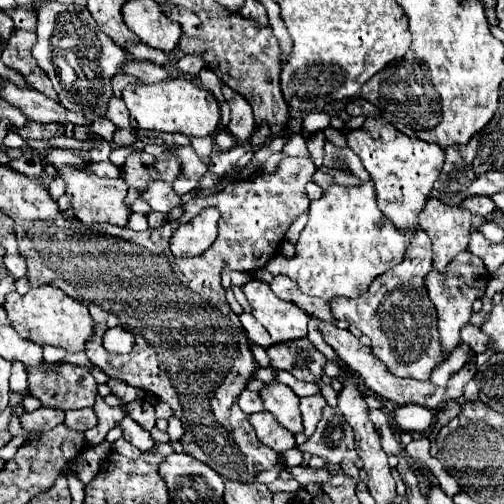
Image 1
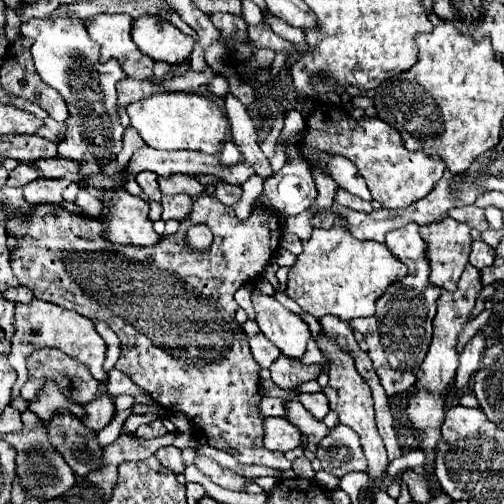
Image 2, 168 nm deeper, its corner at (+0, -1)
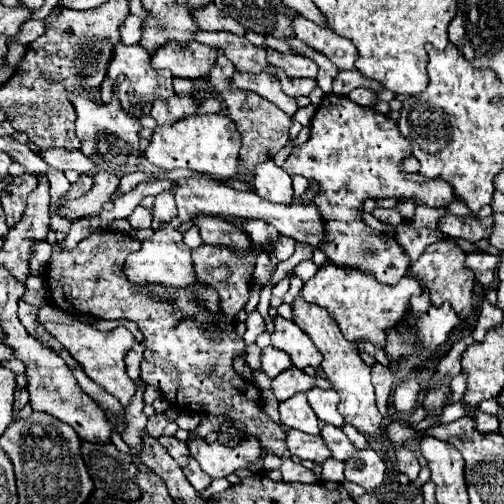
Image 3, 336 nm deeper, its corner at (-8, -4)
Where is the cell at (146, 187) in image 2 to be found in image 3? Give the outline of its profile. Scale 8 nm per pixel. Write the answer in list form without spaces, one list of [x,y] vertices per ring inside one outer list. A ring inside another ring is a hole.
[[[160,192],[156,196],[156,204],[154,204],[154,214],[152,214],[152,228],[160,228],[160,224],[170,222],[176,216],[176,204],[170,192]]]

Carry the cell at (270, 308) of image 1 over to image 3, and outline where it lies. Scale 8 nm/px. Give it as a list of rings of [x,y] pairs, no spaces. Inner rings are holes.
[[[276,316],[272,346],[286,352],[296,368],[320,368],[322,354],[316,350],[314,342],[304,334],[304,330],[300,330],[292,320]]]

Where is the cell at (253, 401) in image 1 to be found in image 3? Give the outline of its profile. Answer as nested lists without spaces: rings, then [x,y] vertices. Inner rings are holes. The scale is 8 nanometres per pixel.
[[[296,394],[280,402],[280,418],[290,428],[296,428],[300,432],[314,434],[314,436],[320,434],[320,420],[316,418],[316,414],[312,414],[306,394]]]

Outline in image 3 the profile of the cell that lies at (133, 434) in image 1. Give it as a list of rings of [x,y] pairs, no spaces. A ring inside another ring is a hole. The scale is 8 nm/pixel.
[[[190,458],[190,464],[184,468],[184,474],[186,474],[188,482],[196,488],[196,492],[206,490],[212,482],[212,478],[208,478],[208,474],[204,474],[204,470],[200,470],[200,466],[196,466],[194,458]]]

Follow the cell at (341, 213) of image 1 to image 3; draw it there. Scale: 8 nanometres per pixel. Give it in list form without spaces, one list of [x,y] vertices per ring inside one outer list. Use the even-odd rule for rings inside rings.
[[[326,264],[326,266],[318,268],[318,274],[312,280],[308,280],[304,284],[304,288],[300,290],[300,294],[306,302],[318,304],[328,310],[328,314],[336,320],[344,338],[348,338],[348,342],[356,344],[358,350],[366,342],[384,350],[386,332],[396,328],[398,322],[404,320],[410,298],[420,292],[422,292],[420,284],[410,276],[404,276],[396,286],[386,286],[386,284],[380,284],[370,274],[364,274],[360,270],[344,270],[334,264]]]

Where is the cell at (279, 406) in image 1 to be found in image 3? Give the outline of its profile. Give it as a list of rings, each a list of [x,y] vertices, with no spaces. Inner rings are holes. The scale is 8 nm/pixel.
[[[324,424],[320,436],[322,436],[324,442],[328,444],[328,448],[330,448],[330,452],[332,452],[332,456],[334,456],[336,460],[346,462],[346,460],[352,458],[352,454],[356,452],[356,448],[354,448],[354,444],[348,440],[348,436],[346,436],[340,428],[336,428],[336,426]]]

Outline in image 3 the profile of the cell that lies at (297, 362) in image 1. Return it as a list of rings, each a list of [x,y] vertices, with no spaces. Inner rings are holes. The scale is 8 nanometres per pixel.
[[[294,366],[290,370],[284,370],[272,380],[272,392],[278,402],[284,402],[286,398],[298,392],[308,392],[310,388],[314,388],[314,376],[308,376],[306,372]]]

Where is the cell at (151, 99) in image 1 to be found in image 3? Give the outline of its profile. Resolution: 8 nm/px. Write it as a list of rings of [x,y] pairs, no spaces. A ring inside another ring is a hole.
[[[210,114],[210,116],[190,116],[172,126],[158,126],[152,134],[152,142],[146,148],[144,156],[150,164],[164,168],[166,172],[174,168],[194,170],[218,182],[234,180],[238,174],[238,150],[240,150],[240,134],[236,124],[226,114]]]

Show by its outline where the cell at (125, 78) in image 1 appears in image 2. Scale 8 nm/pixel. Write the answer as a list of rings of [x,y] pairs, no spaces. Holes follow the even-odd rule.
[[[122,79],[116,87],[118,91],[118,111],[120,111],[120,119],[122,119],[122,125],[126,127],[128,125],[128,115],[126,115],[126,105],[130,105],[132,101],[138,101],[138,99],[144,99],[144,97],[150,97],[158,91],[164,91],[160,89],[154,81],[140,81],[140,79]]]

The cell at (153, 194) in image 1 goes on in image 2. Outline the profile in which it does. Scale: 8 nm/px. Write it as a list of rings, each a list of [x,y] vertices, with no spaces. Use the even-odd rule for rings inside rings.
[[[162,195],[160,199],[162,207],[164,207],[164,213],[162,213],[162,219],[182,219],[188,215],[190,211],[190,205],[192,205],[192,199],[188,195]]]

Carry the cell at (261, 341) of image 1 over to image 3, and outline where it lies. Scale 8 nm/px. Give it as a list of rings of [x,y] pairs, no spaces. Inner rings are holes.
[[[268,346],[262,350],[262,370],[270,376],[270,378],[276,378],[280,372],[288,370],[292,366],[288,354],[276,350],[274,346]]]

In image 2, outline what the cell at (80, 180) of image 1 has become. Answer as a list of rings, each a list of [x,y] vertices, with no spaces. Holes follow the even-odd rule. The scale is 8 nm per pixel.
[[[102,189],[102,211],[98,221],[106,227],[104,237],[112,243],[120,245],[154,245],[158,243],[160,235],[152,229],[152,221],[148,219],[148,203],[136,195],[130,195],[124,189]]]

